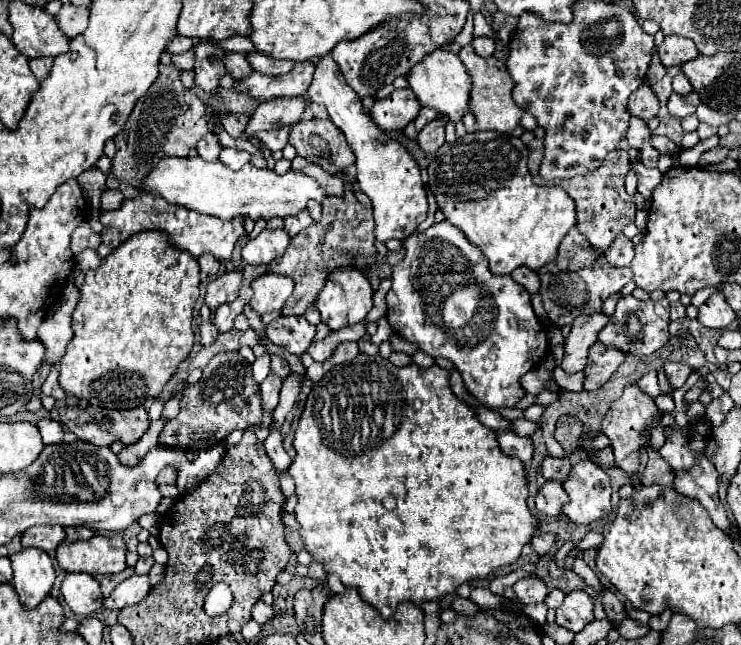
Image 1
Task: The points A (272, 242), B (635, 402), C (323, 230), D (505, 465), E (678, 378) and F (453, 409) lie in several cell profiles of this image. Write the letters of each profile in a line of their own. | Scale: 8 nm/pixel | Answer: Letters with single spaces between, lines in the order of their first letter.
A
B
C
D F
E

